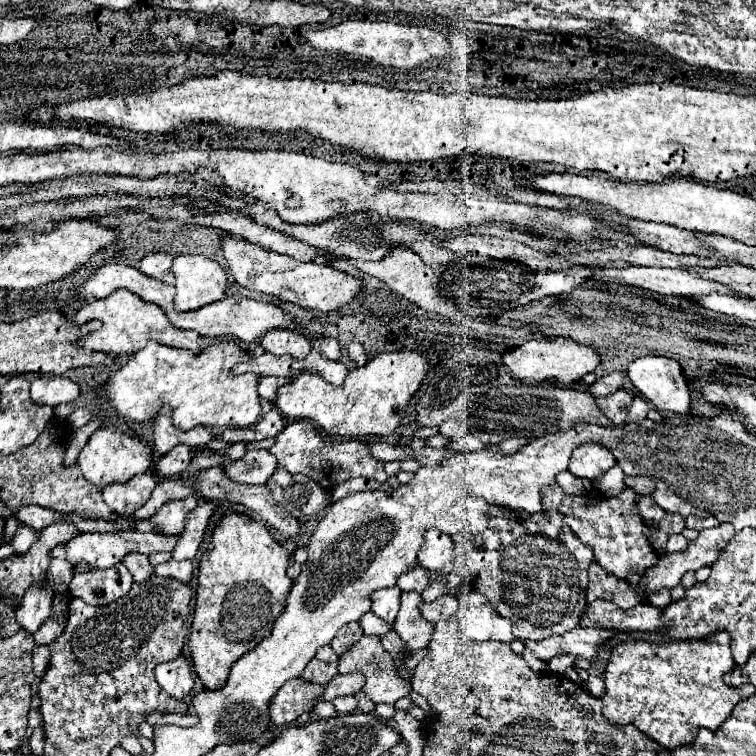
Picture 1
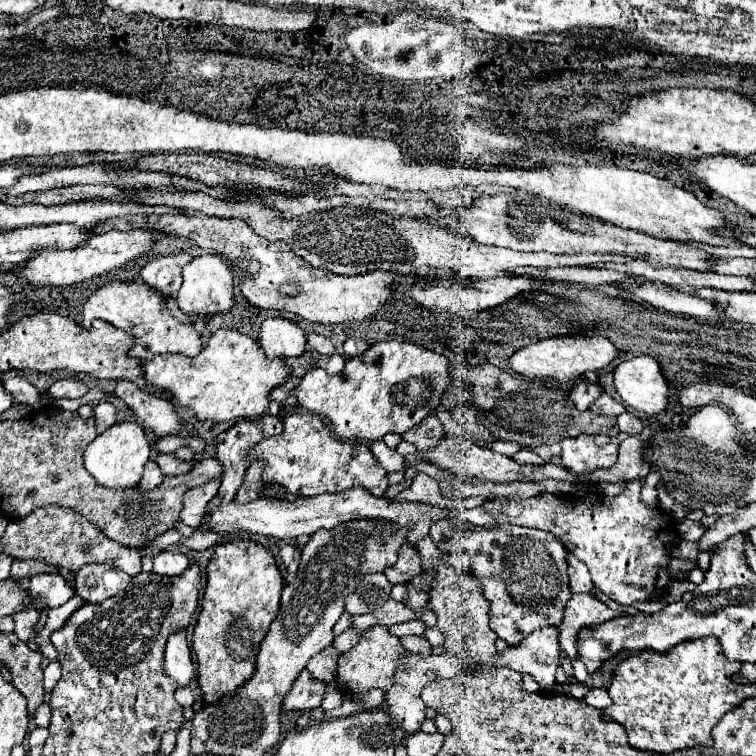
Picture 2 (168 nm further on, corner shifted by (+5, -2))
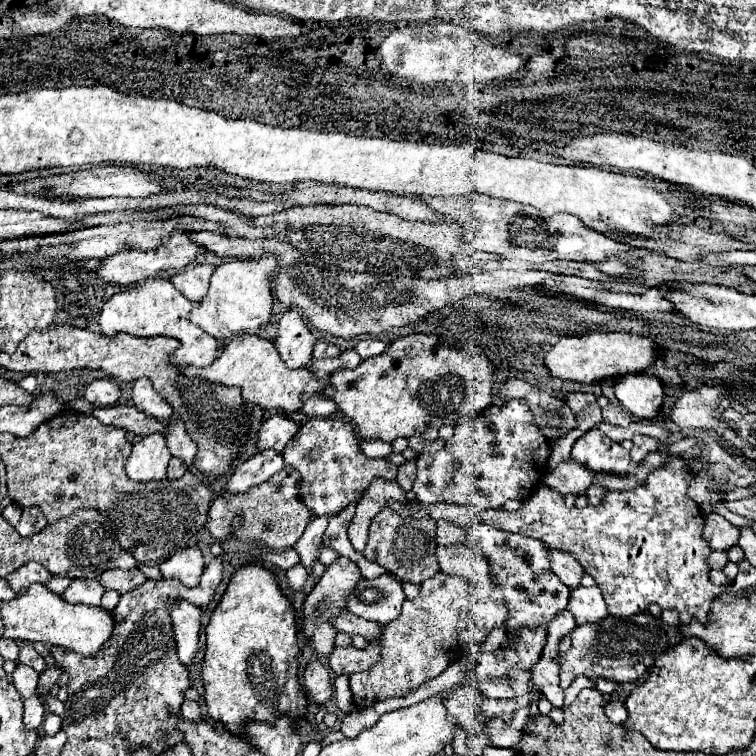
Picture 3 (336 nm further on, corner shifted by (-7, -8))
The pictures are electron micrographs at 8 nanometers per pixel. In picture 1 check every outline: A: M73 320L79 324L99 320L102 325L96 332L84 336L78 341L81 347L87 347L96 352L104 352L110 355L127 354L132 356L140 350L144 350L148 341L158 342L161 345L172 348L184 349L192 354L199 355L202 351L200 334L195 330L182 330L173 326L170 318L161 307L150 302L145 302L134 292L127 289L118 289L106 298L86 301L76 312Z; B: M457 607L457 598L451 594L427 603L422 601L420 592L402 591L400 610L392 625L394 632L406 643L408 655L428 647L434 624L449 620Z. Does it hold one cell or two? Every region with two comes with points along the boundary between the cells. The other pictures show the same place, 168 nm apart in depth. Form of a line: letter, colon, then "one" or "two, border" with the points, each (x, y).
A: one
B: two, border (422, 601), (417, 606), (417, 610), (433, 625)

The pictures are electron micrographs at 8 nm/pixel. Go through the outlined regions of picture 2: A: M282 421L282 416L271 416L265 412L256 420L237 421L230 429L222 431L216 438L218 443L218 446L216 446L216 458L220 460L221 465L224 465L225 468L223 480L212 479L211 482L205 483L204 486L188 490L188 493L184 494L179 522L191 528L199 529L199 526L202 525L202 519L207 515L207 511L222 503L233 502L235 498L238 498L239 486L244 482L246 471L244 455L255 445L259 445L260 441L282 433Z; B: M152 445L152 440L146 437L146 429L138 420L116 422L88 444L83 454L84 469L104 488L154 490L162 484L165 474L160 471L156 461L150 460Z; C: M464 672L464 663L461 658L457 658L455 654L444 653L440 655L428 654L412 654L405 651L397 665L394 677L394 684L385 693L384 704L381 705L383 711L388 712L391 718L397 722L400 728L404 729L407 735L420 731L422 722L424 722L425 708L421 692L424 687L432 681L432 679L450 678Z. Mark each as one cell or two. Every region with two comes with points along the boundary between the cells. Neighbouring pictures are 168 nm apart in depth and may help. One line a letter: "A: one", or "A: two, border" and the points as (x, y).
A: two, border (221, 481), (215, 495), (206, 505), (207, 510)
B: two, border (150, 461), (143, 467), (141, 477), (135, 487)
C: one

